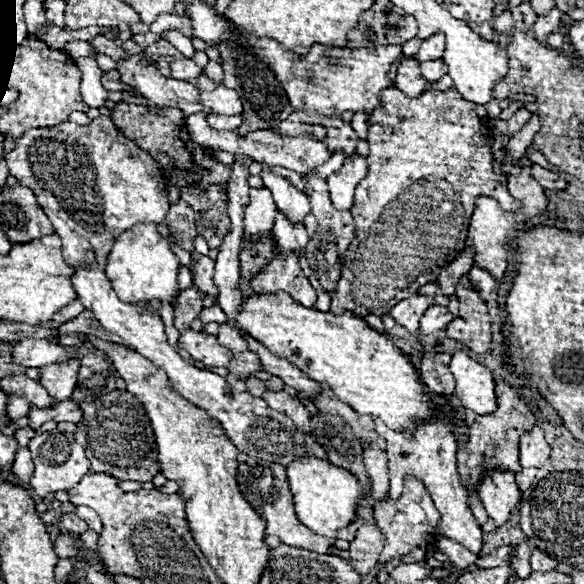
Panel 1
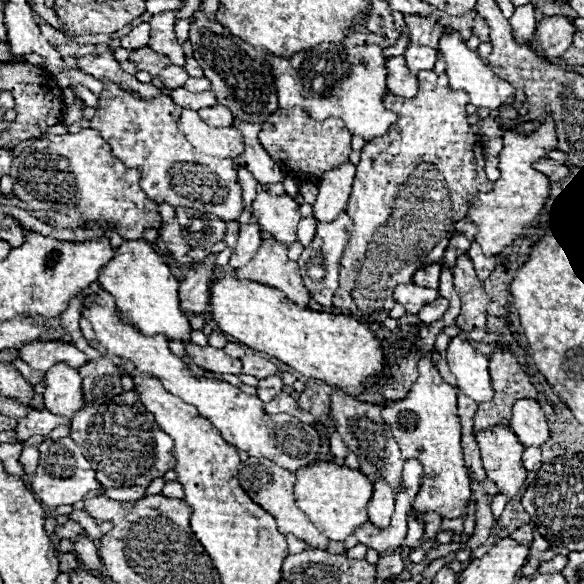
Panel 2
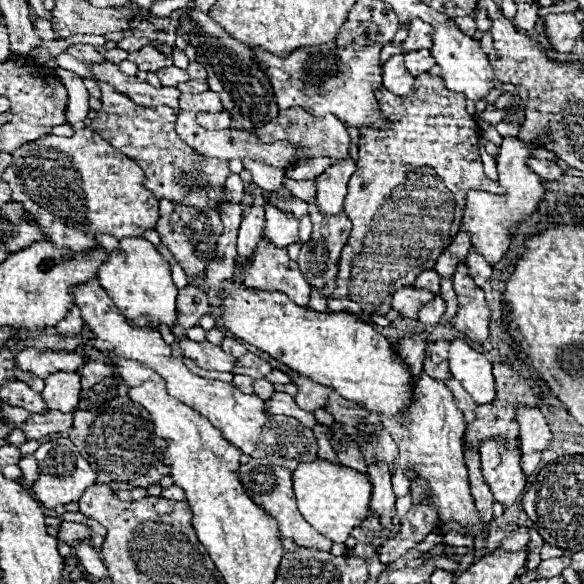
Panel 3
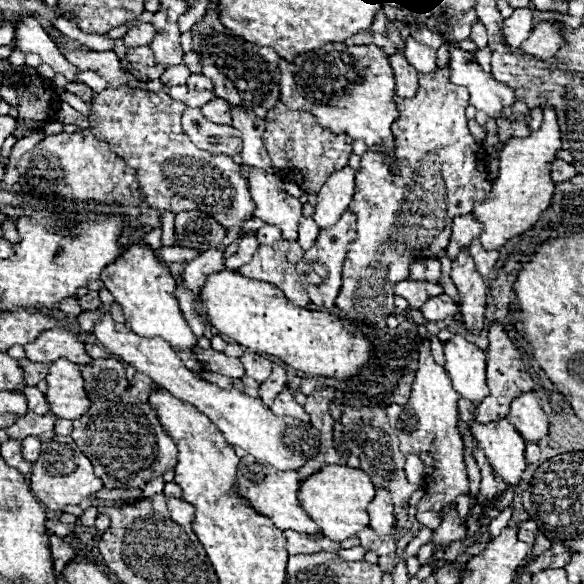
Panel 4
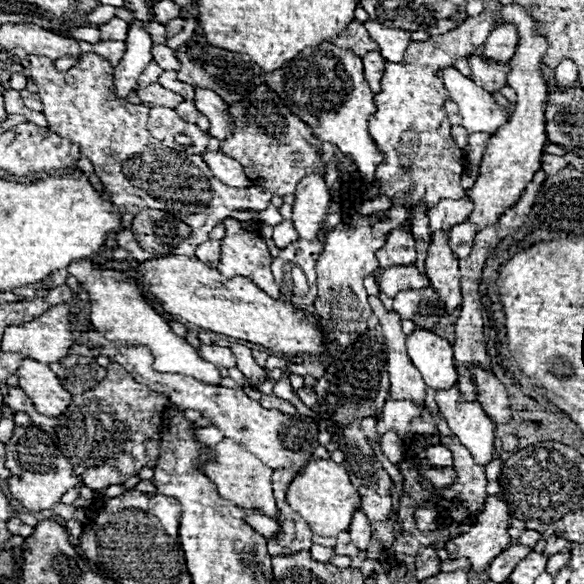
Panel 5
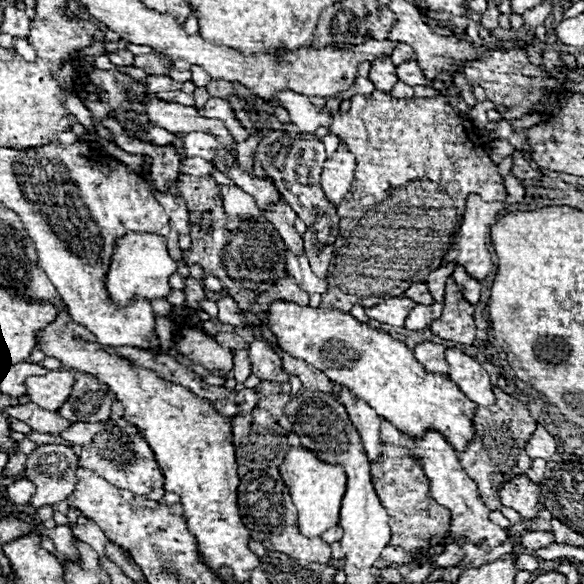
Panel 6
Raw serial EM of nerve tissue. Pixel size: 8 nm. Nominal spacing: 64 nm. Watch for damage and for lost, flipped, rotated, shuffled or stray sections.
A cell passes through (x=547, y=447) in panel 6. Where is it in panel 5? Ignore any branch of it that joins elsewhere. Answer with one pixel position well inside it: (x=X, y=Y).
(x=495, y=400)

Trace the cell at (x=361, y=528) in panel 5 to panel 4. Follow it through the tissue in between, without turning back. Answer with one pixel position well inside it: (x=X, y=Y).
(x=382, y=515)

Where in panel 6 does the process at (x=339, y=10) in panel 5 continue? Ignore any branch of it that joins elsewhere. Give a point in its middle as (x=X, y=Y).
(x=251, y=2)

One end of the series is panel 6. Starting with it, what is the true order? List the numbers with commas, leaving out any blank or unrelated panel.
6, 1, 3, 2, 4, 5

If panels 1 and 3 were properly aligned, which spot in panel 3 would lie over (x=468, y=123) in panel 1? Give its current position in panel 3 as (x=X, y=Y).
(x=455, y=116)

